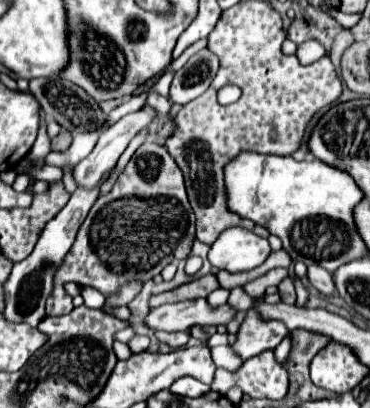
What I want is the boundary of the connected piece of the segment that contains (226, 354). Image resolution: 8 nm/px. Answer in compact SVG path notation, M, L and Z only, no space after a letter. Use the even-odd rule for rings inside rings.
M224 345L224 347L214 347L214 363L216 367L226 367L234 373L234 369L240 369L242 367L242 359L234 353L234 349L230 345Z

